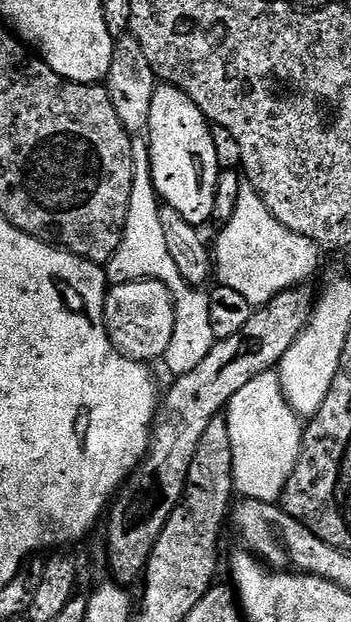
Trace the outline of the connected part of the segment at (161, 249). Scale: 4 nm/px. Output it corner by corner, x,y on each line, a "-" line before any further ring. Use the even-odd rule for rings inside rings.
145,134
132,135
133,147
133,183
131,184
131,204
127,212
127,224
121,237
115,256
107,263
107,278
110,283
137,282
140,278
154,278
161,282
173,294
175,304
175,336
171,336
171,344
167,344
163,361
176,376
191,372
203,361
203,356
211,352
215,341
211,332
211,312
209,296
204,289
194,288
184,282
177,265
167,250
166,237
160,223
160,212
157,190
153,187
151,164
149,163
149,140

